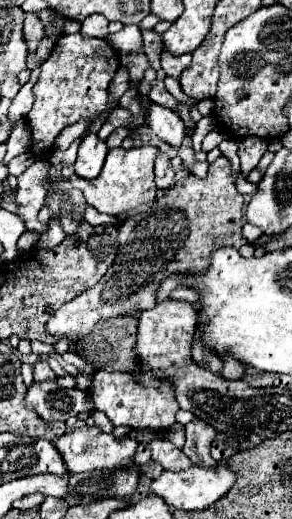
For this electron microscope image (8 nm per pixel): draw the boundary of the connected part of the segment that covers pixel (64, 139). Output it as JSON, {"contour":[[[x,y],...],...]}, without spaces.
{"contour":[[[78,122],[74,126],[68,126],[66,130],[62,130],[62,134],[58,136],[58,142],[54,142],[56,148],[68,148],[76,138],[80,138],[88,128],[88,122]]]}

